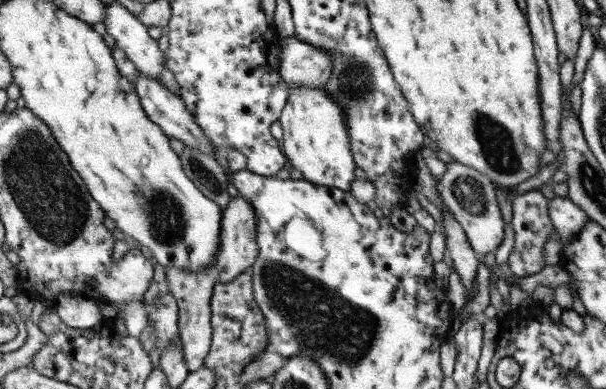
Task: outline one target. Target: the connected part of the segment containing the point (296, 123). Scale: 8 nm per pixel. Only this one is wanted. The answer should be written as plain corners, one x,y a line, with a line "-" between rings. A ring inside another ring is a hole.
290,86
287,108
280,121
283,124
283,149
293,168
300,171
303,180
316,185
338,188
350,192
356,182
356,168
347,114
343,106
323,88
314,86

